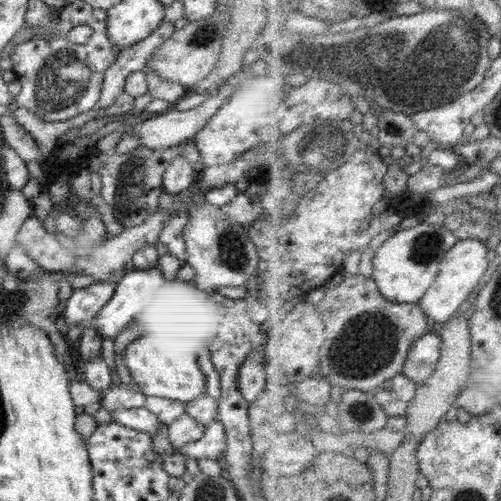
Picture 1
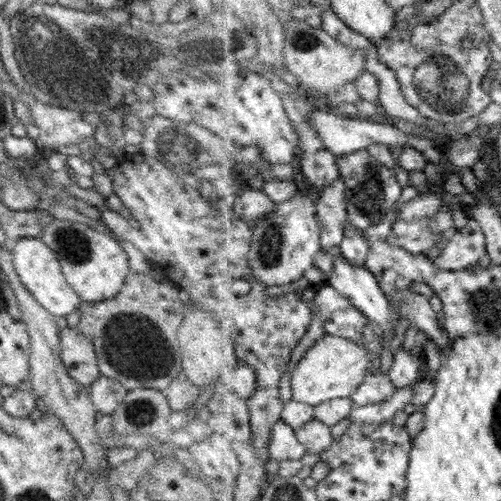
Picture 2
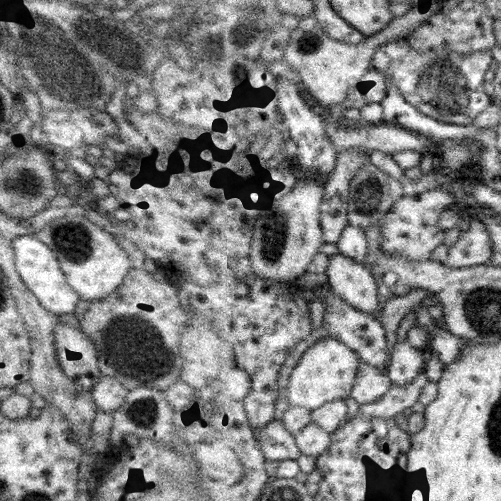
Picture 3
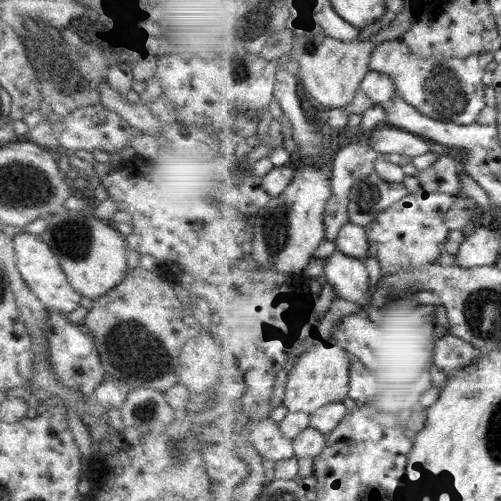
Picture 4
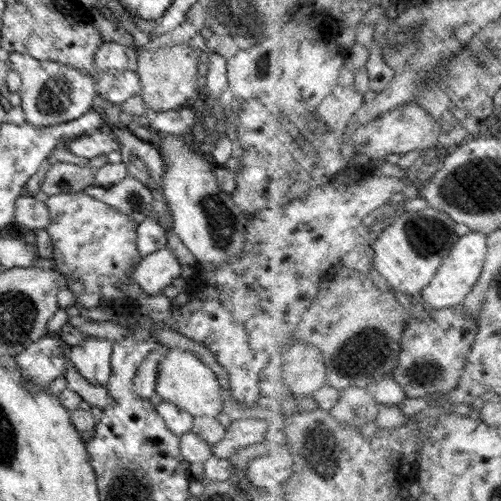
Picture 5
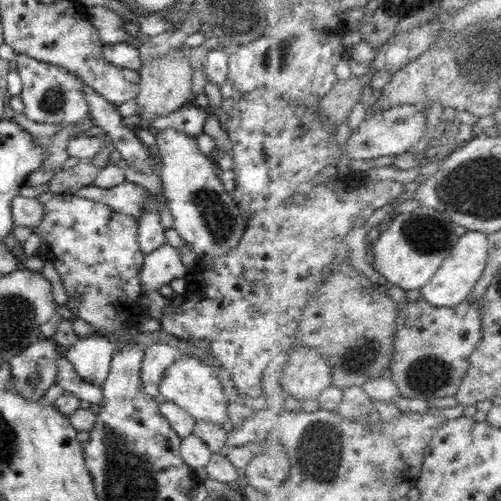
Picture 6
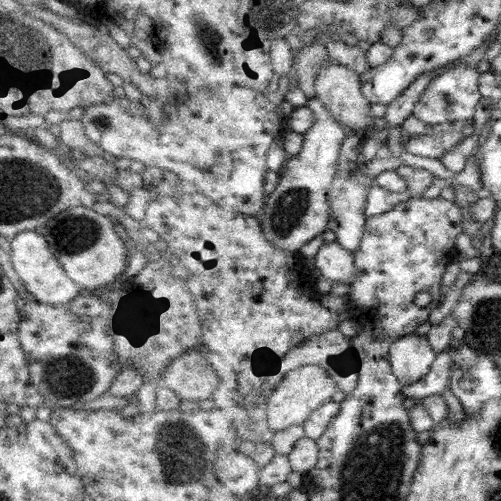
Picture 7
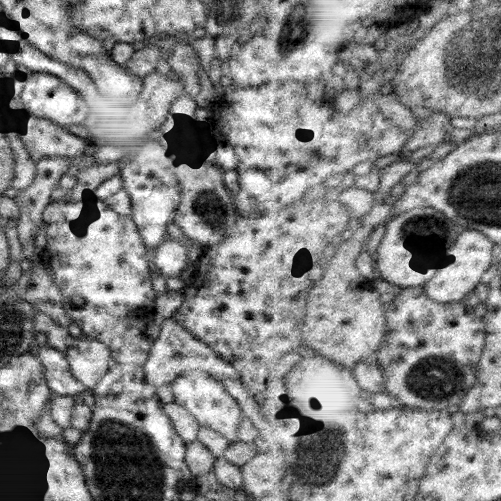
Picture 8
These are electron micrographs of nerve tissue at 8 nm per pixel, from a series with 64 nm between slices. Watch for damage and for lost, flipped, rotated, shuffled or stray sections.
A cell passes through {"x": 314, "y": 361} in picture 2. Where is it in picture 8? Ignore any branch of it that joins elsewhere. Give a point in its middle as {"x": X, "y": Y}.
{"x": 204, "y": 400}

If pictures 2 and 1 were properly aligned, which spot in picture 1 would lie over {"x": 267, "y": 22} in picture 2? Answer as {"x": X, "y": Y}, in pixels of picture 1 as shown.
{"x": 233, "y": 22}

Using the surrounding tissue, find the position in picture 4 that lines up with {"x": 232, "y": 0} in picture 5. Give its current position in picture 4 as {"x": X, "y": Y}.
{"x": 268, "y": 0}

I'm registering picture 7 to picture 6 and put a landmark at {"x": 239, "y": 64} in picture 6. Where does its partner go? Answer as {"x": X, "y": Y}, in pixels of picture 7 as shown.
{"x": 261, "y": 64}

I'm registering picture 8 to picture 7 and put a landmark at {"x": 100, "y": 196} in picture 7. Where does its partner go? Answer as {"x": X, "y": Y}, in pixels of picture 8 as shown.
{"x": 400, "y": 196}

